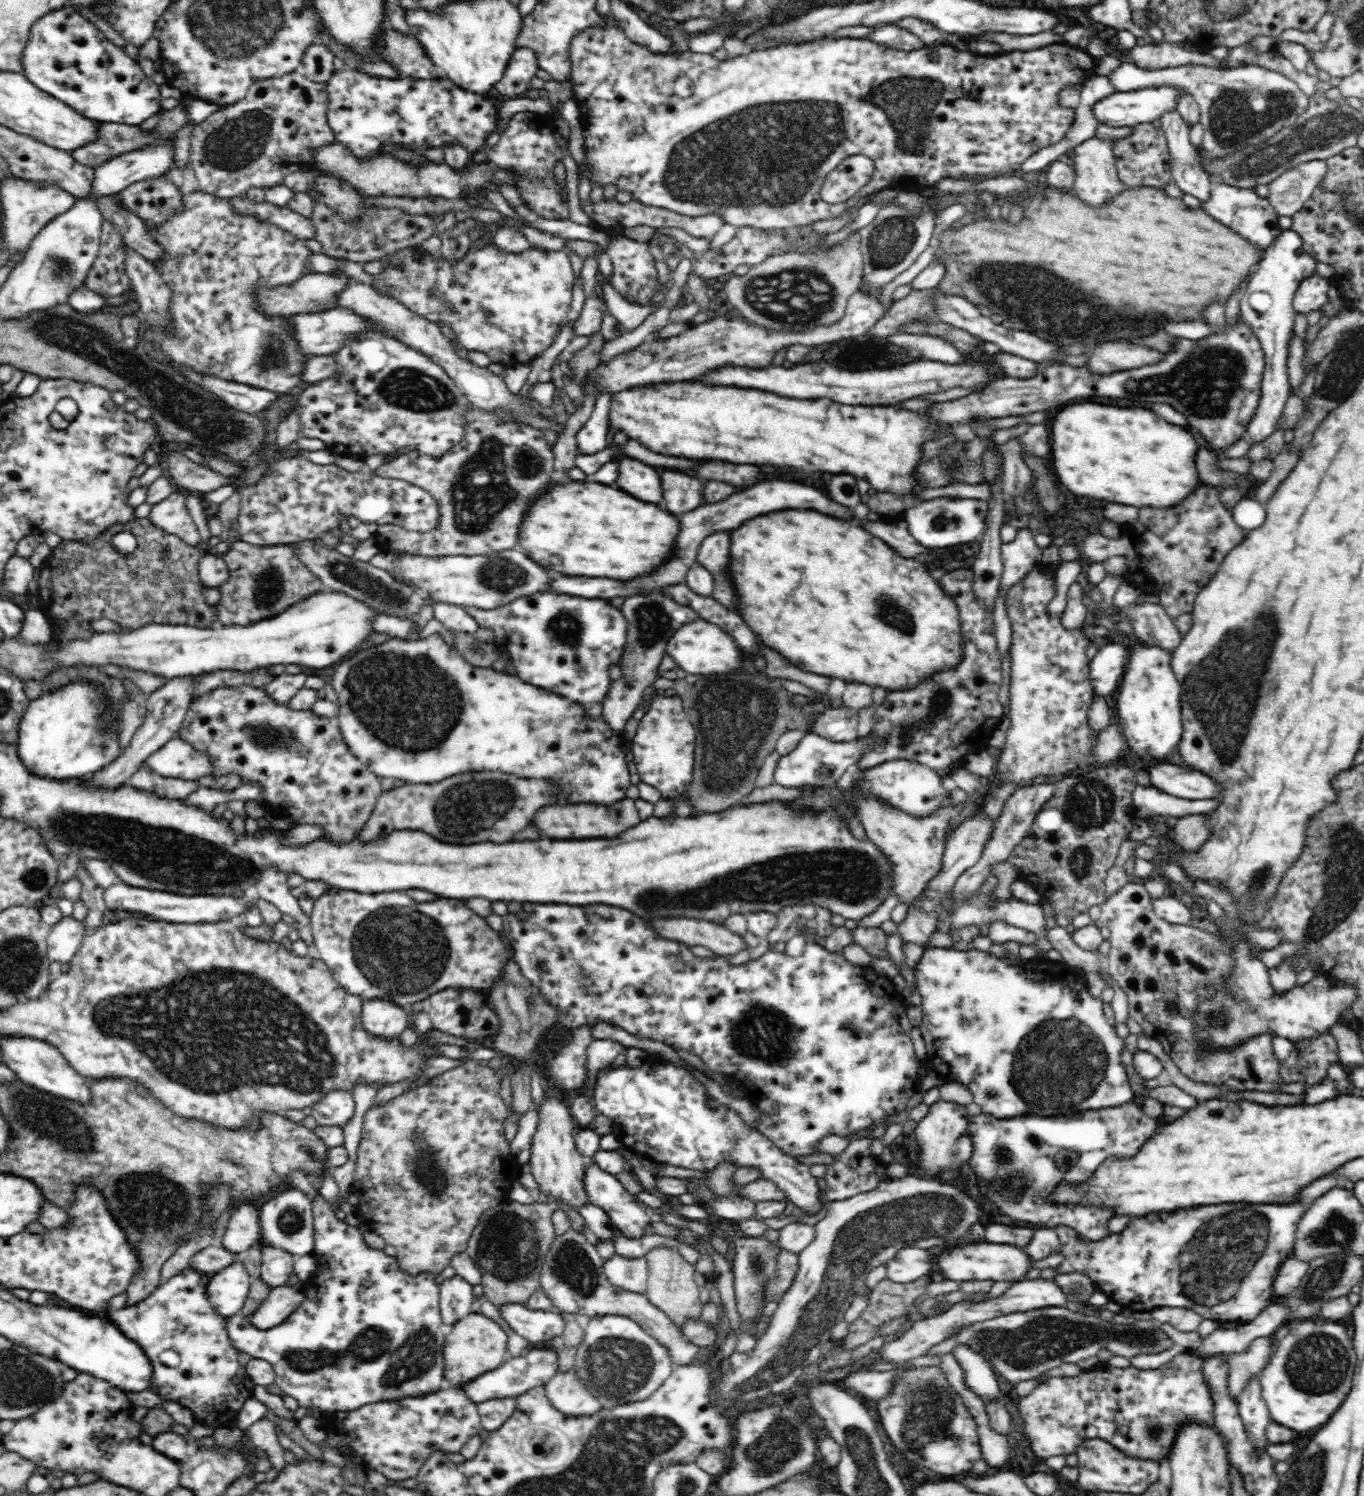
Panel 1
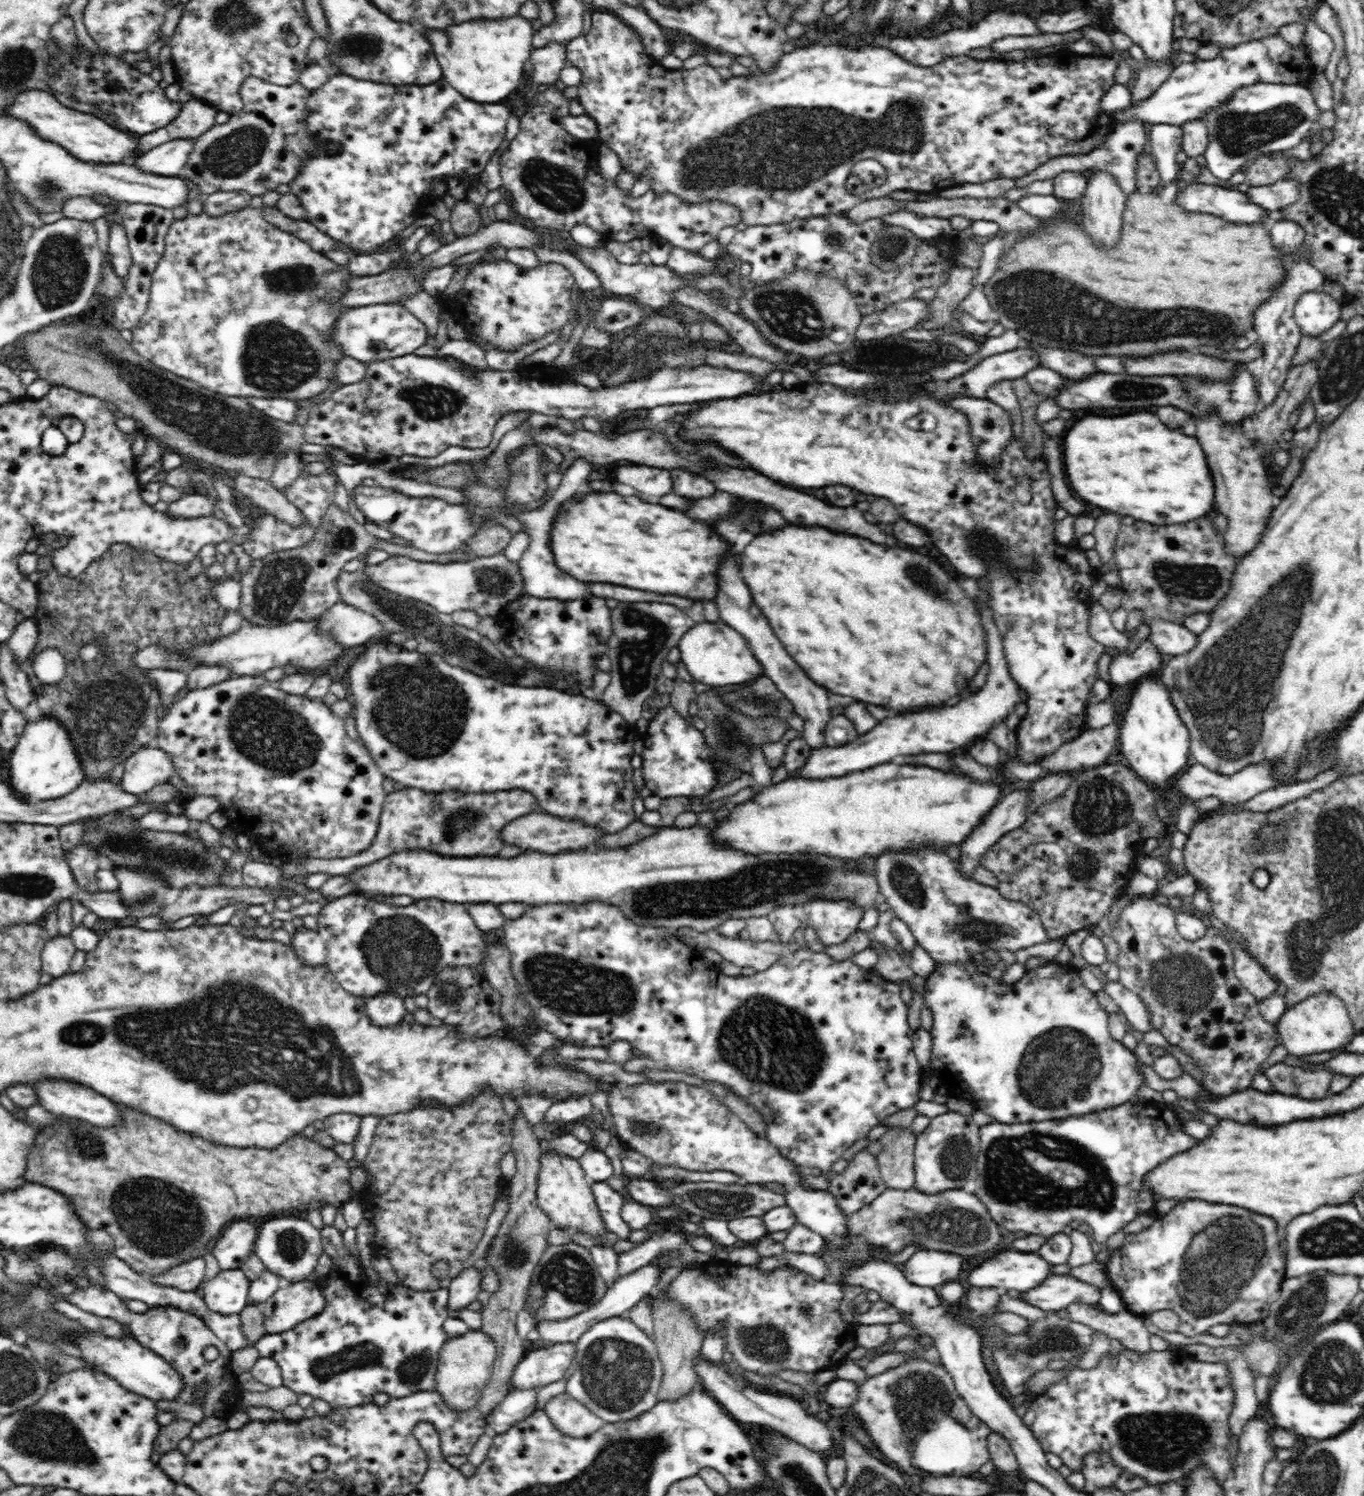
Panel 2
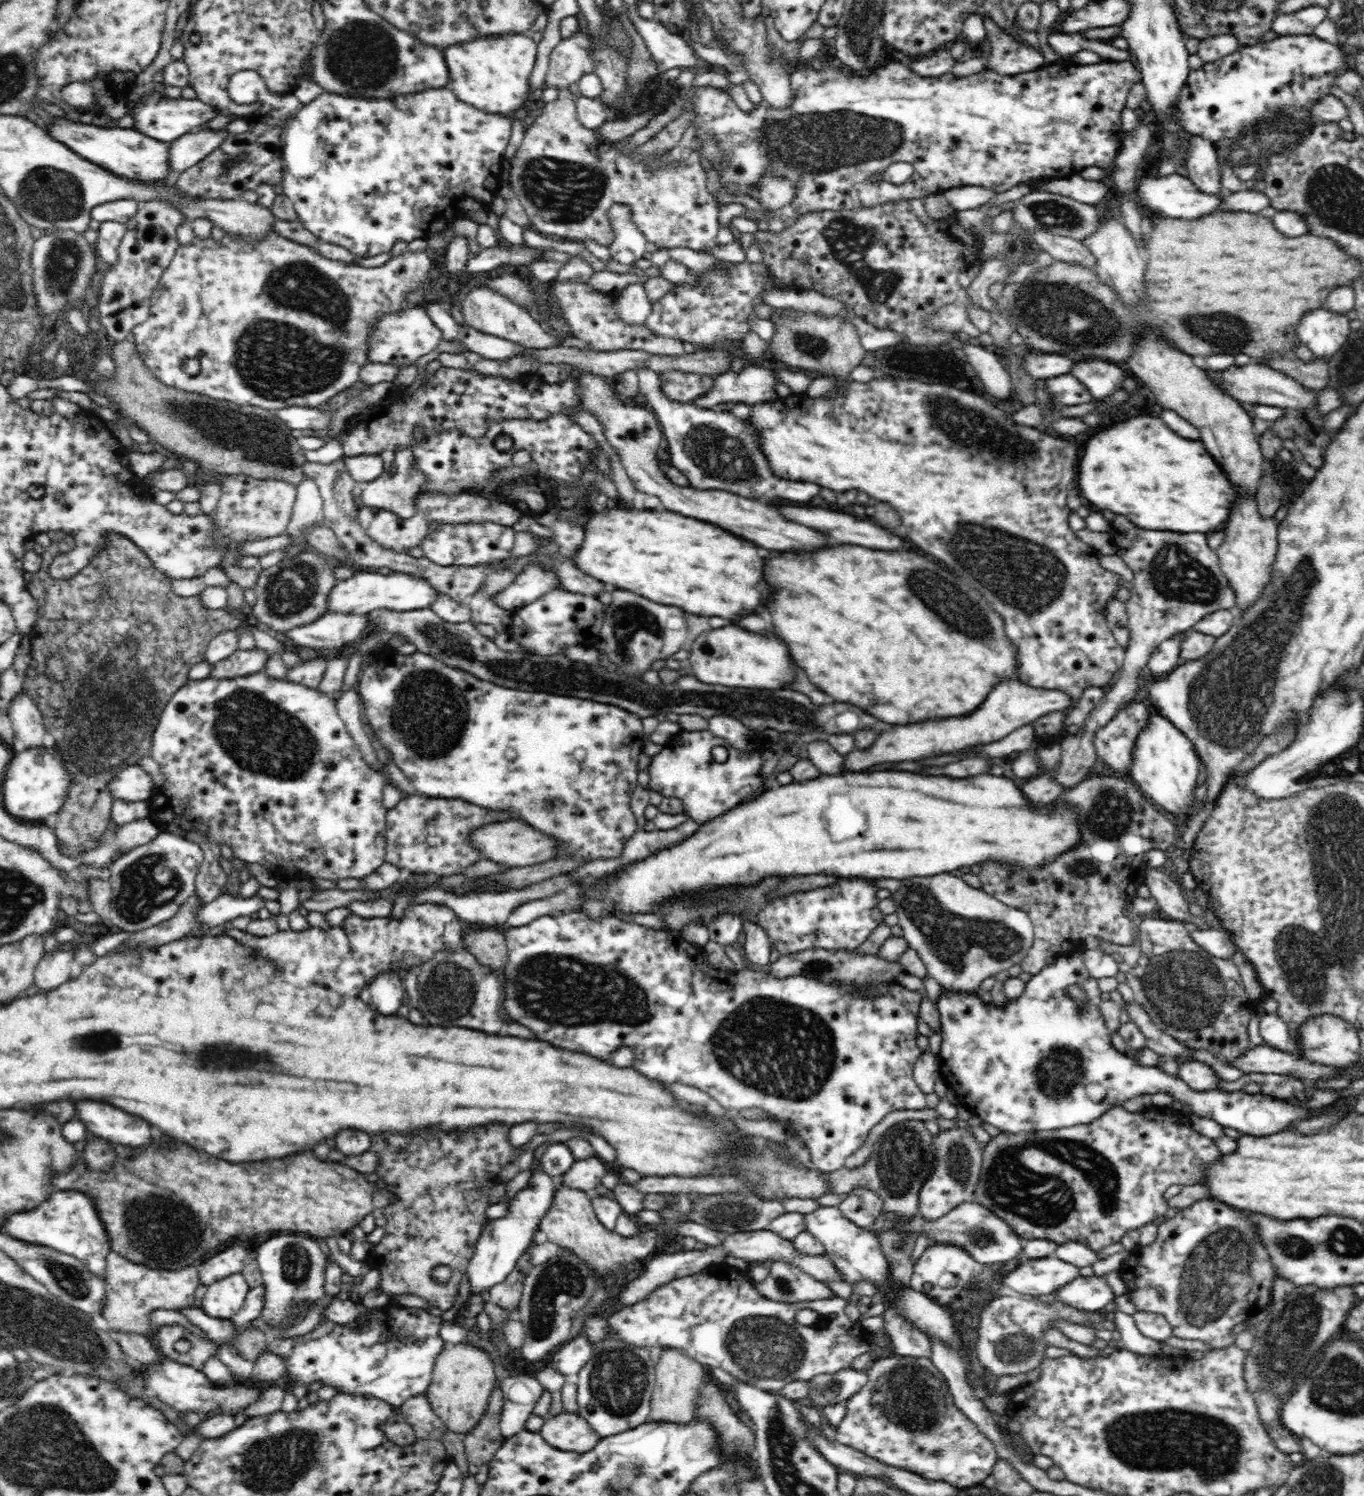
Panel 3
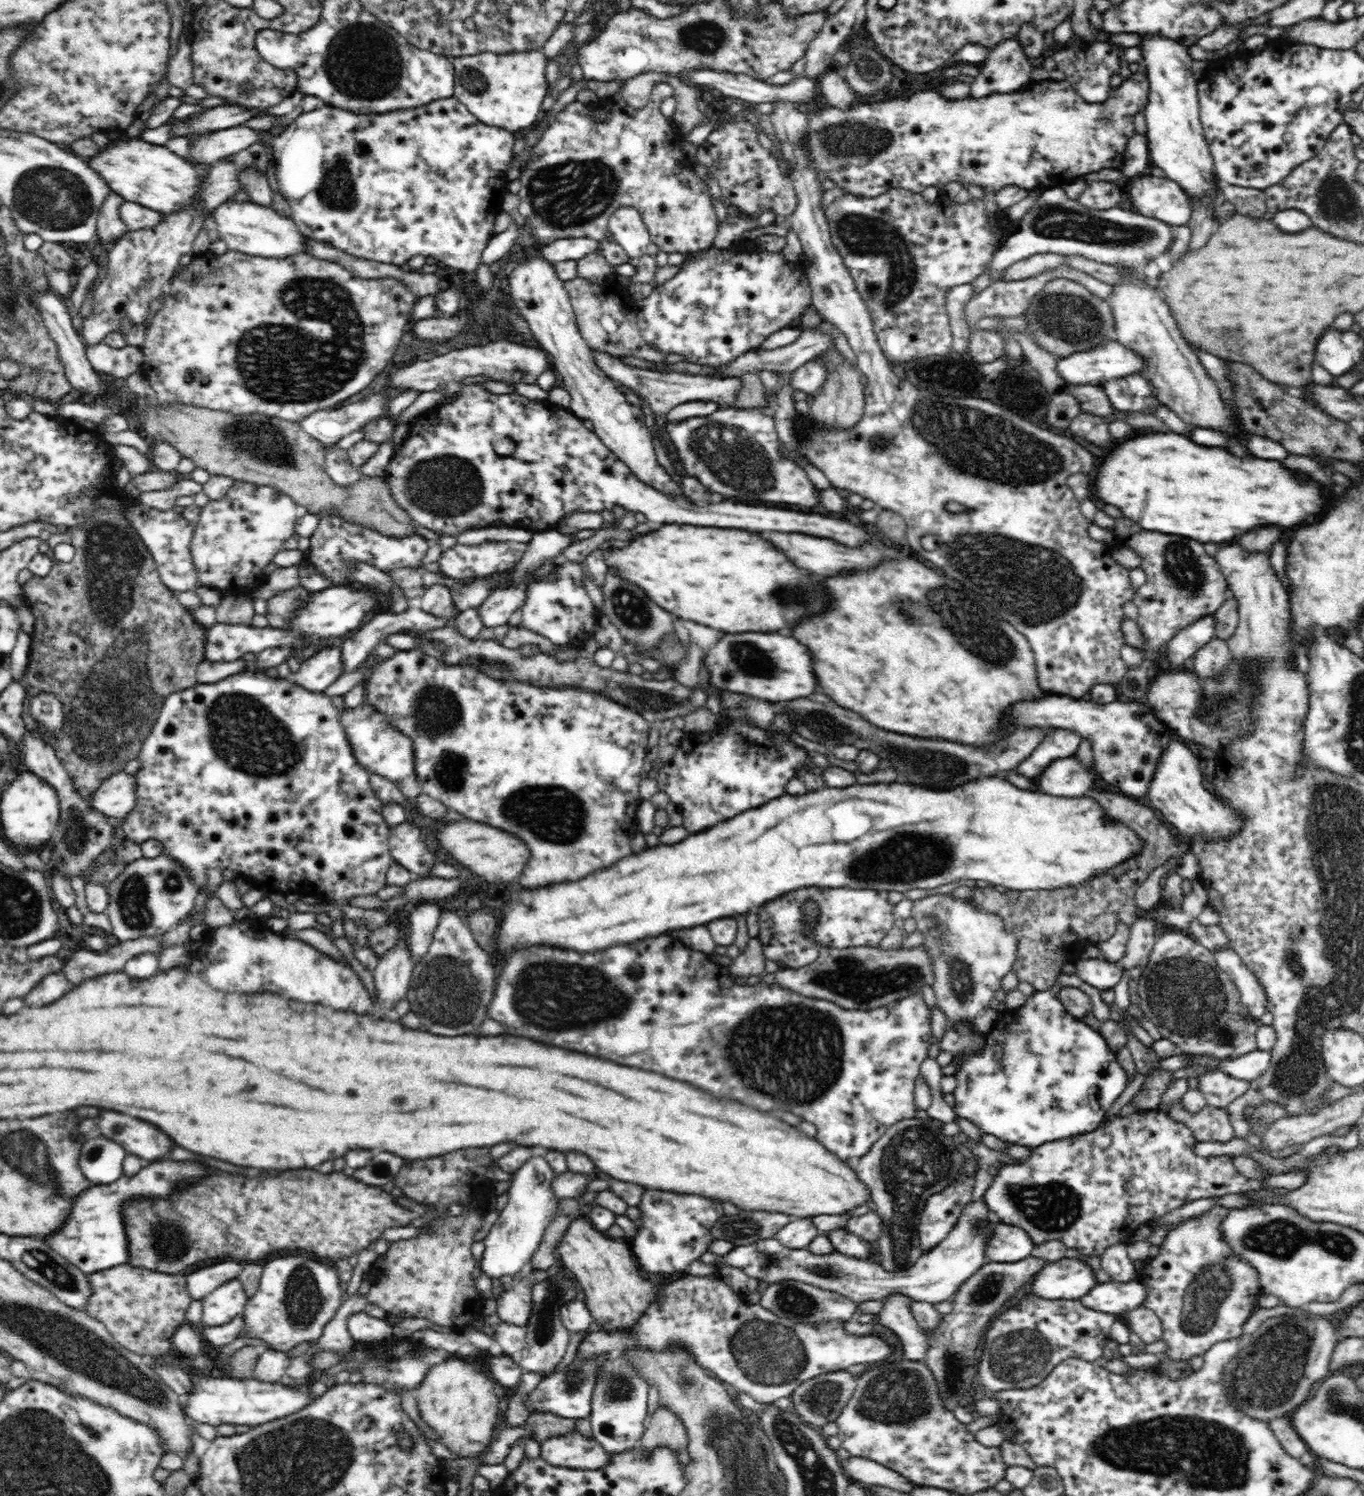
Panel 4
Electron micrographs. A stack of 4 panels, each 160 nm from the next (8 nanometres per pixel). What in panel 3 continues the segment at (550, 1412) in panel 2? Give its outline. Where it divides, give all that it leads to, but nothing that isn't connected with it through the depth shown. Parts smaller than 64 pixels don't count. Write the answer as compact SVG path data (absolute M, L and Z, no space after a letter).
M563 1412L544 1421L540 1433L550 1445L560 1450L584 1454L592 1450L600 1437L580 1414Z

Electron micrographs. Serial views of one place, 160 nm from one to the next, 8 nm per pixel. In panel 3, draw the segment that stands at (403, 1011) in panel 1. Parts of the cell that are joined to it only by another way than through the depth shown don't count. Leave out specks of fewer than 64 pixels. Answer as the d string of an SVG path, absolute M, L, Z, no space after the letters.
M386 971L375 976L367 988L370 992L368 1004L380 1014L396 1015L398 1008L403 1005L405 984L396 971Z

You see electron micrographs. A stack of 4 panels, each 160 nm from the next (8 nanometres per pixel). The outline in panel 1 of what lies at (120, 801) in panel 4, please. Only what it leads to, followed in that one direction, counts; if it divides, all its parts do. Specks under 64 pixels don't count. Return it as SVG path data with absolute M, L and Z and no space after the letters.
M178 737L153 752L143 764L158 776L182 780L197 780L202 776L211 775L213 771L207 754L195 750Z

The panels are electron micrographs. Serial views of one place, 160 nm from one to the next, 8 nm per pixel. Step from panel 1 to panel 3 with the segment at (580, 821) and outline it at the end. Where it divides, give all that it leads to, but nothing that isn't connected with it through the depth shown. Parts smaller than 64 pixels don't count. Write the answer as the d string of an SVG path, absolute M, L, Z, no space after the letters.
M517 817L510 818L510 822L498 822L498 824L490 824L490 826L482 826L482 830L476 830L476 834L472 834L470 842L476 846L476 850L480 850L482 858L510 866L510 868L522 868L522 866L532 866L538 862L546 862L550 858L554 858L553 838L547 834L542 834L533 826L528 826L525 822L518 820Z

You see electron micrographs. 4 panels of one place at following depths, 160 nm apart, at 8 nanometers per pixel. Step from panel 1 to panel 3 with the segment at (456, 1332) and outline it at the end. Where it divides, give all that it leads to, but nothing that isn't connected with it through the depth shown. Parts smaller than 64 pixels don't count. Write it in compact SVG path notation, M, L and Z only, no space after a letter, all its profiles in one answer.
M462 1343L446 1345L435 1360L432 1378L424 1395L448 1431L466 1435L484 1417L496 1376L491 1355L480 1346L476 1348Z

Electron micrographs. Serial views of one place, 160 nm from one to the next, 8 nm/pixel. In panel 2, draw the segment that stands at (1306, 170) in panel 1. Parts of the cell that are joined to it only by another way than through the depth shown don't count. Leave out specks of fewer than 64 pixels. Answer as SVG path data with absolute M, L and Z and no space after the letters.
M1290 179L1278 180L1271 186L1251 187L1248 192L1248 199L1260 209L1280 211L1286 206L1292 206L1300 196L1300 183Z

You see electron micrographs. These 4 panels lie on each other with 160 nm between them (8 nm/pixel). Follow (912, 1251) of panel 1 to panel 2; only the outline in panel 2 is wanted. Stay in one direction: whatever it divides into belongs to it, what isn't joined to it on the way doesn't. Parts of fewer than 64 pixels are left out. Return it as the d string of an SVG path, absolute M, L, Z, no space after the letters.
M918 1250L902 1264L905 1278L918 1286L928 1286L938 1290L948 1282L958 1282L964 1257L937 1250Z

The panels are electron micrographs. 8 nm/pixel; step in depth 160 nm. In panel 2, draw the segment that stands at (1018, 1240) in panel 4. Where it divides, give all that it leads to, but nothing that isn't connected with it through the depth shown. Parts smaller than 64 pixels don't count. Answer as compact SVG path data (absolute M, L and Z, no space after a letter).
M886 1188L876 1201L864 1206L859 1212L844 1217L848 1223L846 1244L840 1250L835 1250L824 1240L822 1252L816 1254L829 1267L829 1276L824 1282L840 1285L840 1288L848 1285L846 1272L852 1266L866 1262L869 1251L874 1251L874 1254L888 1263L904 1264L918 1250L937 1250L970 1257L976 1254L988 1256L1007 1248L1005 1231L990 1218L985 1205L975 1194L962 1188L945 1190L936 1195L922 1194L917 1188Z

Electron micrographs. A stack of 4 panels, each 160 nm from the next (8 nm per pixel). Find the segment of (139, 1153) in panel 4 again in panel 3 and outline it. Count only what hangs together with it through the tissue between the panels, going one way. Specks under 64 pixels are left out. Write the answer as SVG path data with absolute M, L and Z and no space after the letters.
M76 1102L76 1108L75 1118L99 1139L131 1149L142 1149L153 1142L154 1128L150 1128L142 1118L126 1114L120 1108L102 1102Z

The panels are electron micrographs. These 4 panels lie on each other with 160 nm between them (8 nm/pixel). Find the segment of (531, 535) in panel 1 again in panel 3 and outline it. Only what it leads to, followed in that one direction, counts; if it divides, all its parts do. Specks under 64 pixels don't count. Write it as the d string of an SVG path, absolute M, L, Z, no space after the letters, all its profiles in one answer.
M612 508L602 514L590 514L586 524L584 546L578 550L576 564L582 572L624 590L642 594L658 604L678 606L696 616L720 616L726 620L738 620L744 614L756 612L756 608L768 600L768 584L764 582L764 558L752 542L728 534L726 530L706 524L694 518L684 518L674 512L656 510L626 510Z

